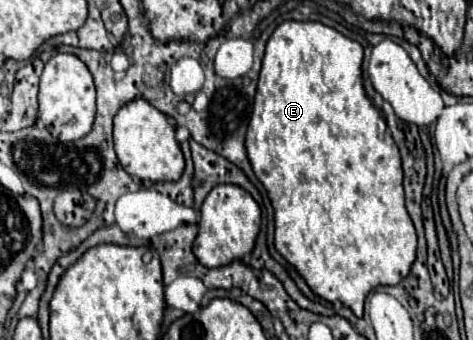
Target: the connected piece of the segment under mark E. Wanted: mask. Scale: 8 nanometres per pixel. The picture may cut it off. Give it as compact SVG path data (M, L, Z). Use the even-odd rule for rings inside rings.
M285 21L281 23L273 35L267 41L257 93L255 93L255 105L253 115L247 127L245 137L245 149L247 157L251 161L251 167L255 171L255 177L263 183L269 201L273 205L275 215L275 249L281 257L291 263L297 273L305 279L305 283L311 287L311 291L325 301L341 301L345 307L349 307L357 317L363 317L363 303L365 297L379 285L397 285L401 279L405 279L411 271L411 265L417 259L417 235L415 227L405 211L405 193L403 193L403 169L401 169L401 155L399 149L391 137L391 131L387 129L385 119L375 109L375 105L369 101L363 89L361 81L361 61L363 61L363 47L357 41L351 41L349 37L341 35L333 27L327 27L319 21Z

